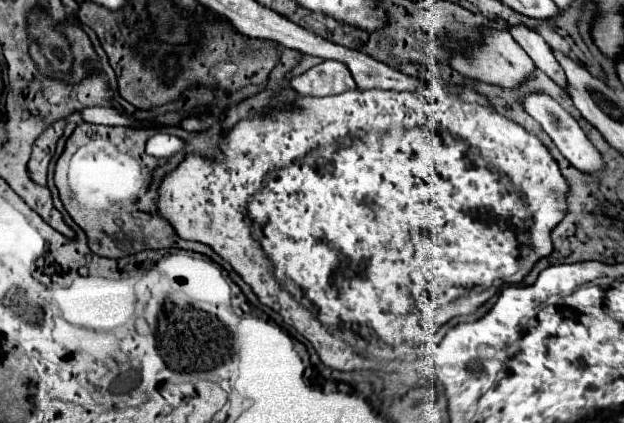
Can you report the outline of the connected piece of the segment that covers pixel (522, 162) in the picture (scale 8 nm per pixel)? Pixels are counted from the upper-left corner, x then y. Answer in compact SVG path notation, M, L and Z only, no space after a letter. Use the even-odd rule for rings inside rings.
M429 84L427 86L427 90L417 90L417 92L397 92L397 90L367 90L367 92L361 92L361 90L349 90L349 92L345 92L345 94L337 94L337 96L325 96L325 98L313 98L313 96L301 96L301 100L297 100L297 106L299 106L299 110L295 110L295 112L275 112L275 114L271 114L271 116L257 116L257 118L247 118L247 120L241 120L241 122L237 122L235 124L235 128L227 134L227 136L223 136L221 138L221 150L225 152L225 160L223 162L211 162L211 160L205 160L205 158L201 158L201 156L187 156L181 164L179 164L179 168L177 170L173 170L165 180L163 180L163 184L161 184L161 190L159 190L159 214L163 216L163 218L167 218L171 224L173 224L173 228L177 230L177 234L181 236L181 238L185 238L185 240L197 240L197 242L203 242L203 244L209 244L219 256L223 256L231 266L233 266L233 270L237 272L237 274L241 274L241 278L253 288L253 292L259 296L259 300L265 304L265 306L269 306L269 308L273 308L273 310L277 310L281 316L283 316L283 320L285 320L285 324L289 324L289 326L293 326L299 334L303 334L313 346L315 346L315 350L319 352L319 356L321 356L321 360L323 360L323 364L325 366L329 366L329 368L333 368L333 370L359 370L359 368L375 368L377 366L377 362L375 360L369 360L369 358L363 358L363 356L373 356L373 358L379 358L379 360L393 360L393 358L399 358L399 360L411 360L411 358L417 358L419 356L419 348L417 348L417 344L411 344L411 340L407 340L407 344L405 344L405 312L415 312L415 298L419 298L421 294L423 294L423 290L425 292L449 292L449 302L451 300L457 300L459 298L459 294L465 290L465 288L473 288L473 286L483 286L483 288L489 288L497 278L505 278L505 276L511 276L511 274L515 274L517 272L517 258L519 258L519 246L521 244L527 244L529 242L529 234L531 234L531 250L527 250L527 258L543 258L543 256L549 256L551 254L551 250L553 250L553 244L551 244L551 236L549 236L549 232L555 228L555 224L557 222L561 222L561 218L563 218L563 210L565 210L565 202L563 202L563 198L565 198L565 192L567 192L567 182L565 182L565 178L561 176L561 172L559 172L559 166L557 166L557 162L553 160L553 156L549 154L549 150L541 144L541 140L537 140L535 136L531 136L531 134L527 134L517 122L513 122L513 120L509 120L509 118L505 118L505 116L501 116L501 114L497 114L495 110L489 110L489 108L483 108L483 106L479 106L479 104L469 104L469 102L463 102L463 100L459 100L457 96L451 96L451 94L447 94L445 92L445 88L441 86L441 84ZM479 156L483 156L489 164L493 164L495 168L499 168L501 172L505 172L509 178L511 178L511 182L509 182L509 178L507 176L503 176L503 174L499 174L495 168L491 168L491 166L487 166L487 162L483 162L483 158L479 158ZM519 194L527 194L527 210L525 210L525 200L519 196ZM243 206L247 206L247 210L249 210L249 218L253 218L255 220L255 224L257 224L257 228L263 232L263 234L259 234L259 242L261 242L261 246L263 246L263 250L265 250L265 254L267 254L267 258L269 258L269 262L271 262L271 266L273 266L273 272L275 274L271 274L271 266L267 266L267 258L263 258L263 250L259 250L259 246L255 246L255 238L251 238L251 222L247 222L247 210L243 210ZM527 212L529 212L529 216L531 216L531 220L533 220L533 224L531 224L531 230L529 230L529 234L525 232L527 230ZM275 276L279 278L279 282L285 286L285 288L289 288L289 286L297 286L297 290L301 290L301 296L303 298L307 298L309 302L313 302L315 304L315 308L317 308L317 314L319 314L319 318L323 318L323 320L329 320L329 318L335 318L335 320L329 320L329 322L335 322L335 326L339 326L337 330L341 330L341 334L343 332L353 332L355 336L359 336L359 342L367 342L367 344L361 344L361 352L363 352L363 356L357 352L357 350L353 350L349 344L345 344L343 340L339 340L337 336L333 336L305 306L301 306L299 302L295 302L293 298L291 298L291 294L287 294L287 290L283 290L283 286L279 286L279 282L275 282Z

